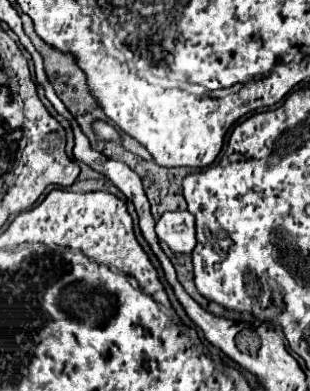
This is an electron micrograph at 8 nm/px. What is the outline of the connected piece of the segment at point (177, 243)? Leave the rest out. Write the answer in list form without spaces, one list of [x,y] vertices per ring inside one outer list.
[[[190,211],[164,213],[156,223],[156,235],[176,253],[192,253],[196,245],[192,213]]]

